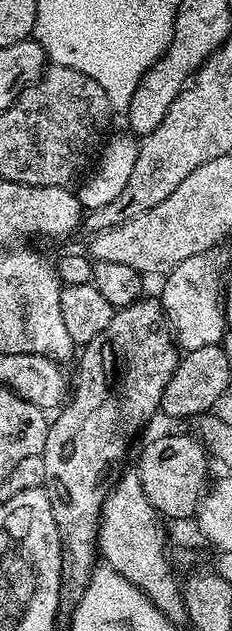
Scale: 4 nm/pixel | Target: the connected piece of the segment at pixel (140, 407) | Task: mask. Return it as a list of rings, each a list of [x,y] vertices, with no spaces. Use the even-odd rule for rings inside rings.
[[[141,297],[130,305],[113,310],[110,325],[106,325],[98,340],[98,347],[96,343],[85,343],[81,351],[84,352],[81,353],[80,364],[76,367],[76,388],[73,391],[71,388],[66,405],[59,408],[60,416],[51,420],[42,452],[47,482],[57,483],[64,493],[64,503],[56,501],[52,504],[60,543],[64,546],[64,575],[60,578],[60,610],[64,613],[75,611],[82,601],[82,595],[86,593],[86,587],[90,585],[93,571],[98,566],[100,511],[104,508],[104,498],[110,490],[112,470],[127,457],[132,438],[147,425],[148,418],[161,410],[163,390],[174,377],[175,369],[182,358],[181,348],[174,342],[174,335],[163,308],[155,298],[147,297]],[[99,347],[100,359],[108,363],[110,370],[116,371],[120,367],[120,375],[112,379],[116,391],[96,391],[96,349]]]

